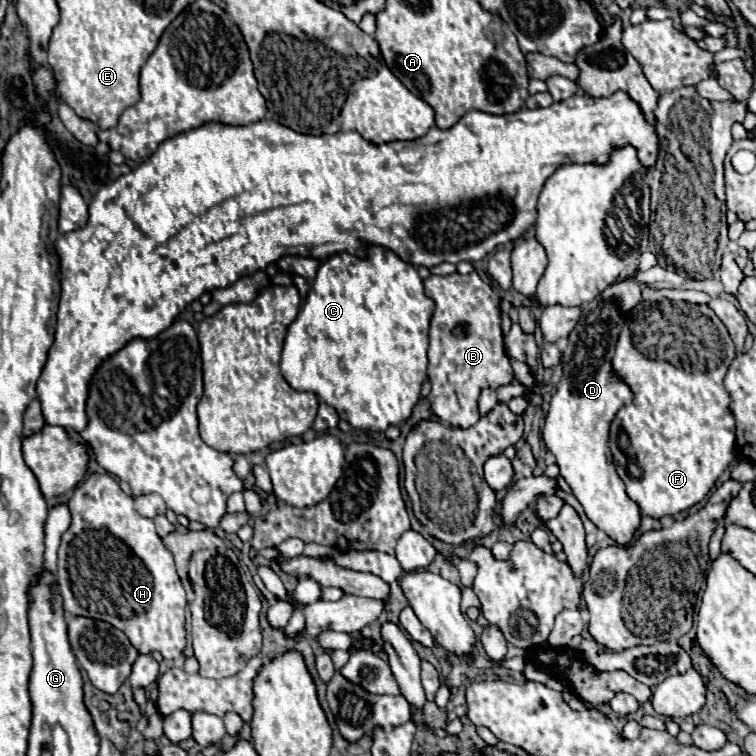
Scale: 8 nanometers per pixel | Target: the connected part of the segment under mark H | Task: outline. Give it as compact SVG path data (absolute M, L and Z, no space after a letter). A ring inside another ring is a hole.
M90 474L84 482L74 488L68 502L72 512L72 524L62 534L58 548L58 592L64 600L64 616L86 616L104 620L114 628L122 630L132 646L140 654L152 650L162 652L164 658L178 658L186 646L186 594L176 574L174 556L156 534L154 522L136 514L132 496L122 492L118 482L110 474Z

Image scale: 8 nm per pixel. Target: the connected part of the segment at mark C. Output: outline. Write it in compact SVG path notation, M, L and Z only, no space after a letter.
M368 246L364 258L352 256L352 254L334 254L334 256L326 258L320 264L316 280L312 282L312 286L308 290L308 296L302 302L302 308L300 308L296 320L288 326L288 332L286 332L286 338L284 338L282 360L280 360L282 374L294 390L314 392L328 406L336 408L340 418L348 420L354 428L384 432L390 424L400 424L404 420L408 420L410 414L412 414L412 408L416 406L416 402L420 398L420 388L422 388L422 382L426 380L426 366L428 366L428 358L426 358L426 352L428 352L428 324L430 324L432 312L434 312L434 300L430 300L424 294L424 286L422 286L422 278L418 276L418 270L412 264L400 260L392 250L386 250L386 248L380 248L380 246Z

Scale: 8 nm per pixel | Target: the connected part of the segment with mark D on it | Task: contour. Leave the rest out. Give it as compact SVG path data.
M624 278L582 306L582 316L576 328L570 332L568 346L564 350L564 376L556 386L542 430L542 438L548 450L556 456L560 474L572 488L576 500L582 504L584 514L618 546L628 546L634 540L642 512L638 504L628 498L608 448L608 430L612 418L624 404L632 402L630 388L614 378L610 360L624 322L624 312L630 310L630 302L632 308L640 302L642 288L644 286L636 284L634 280Z

